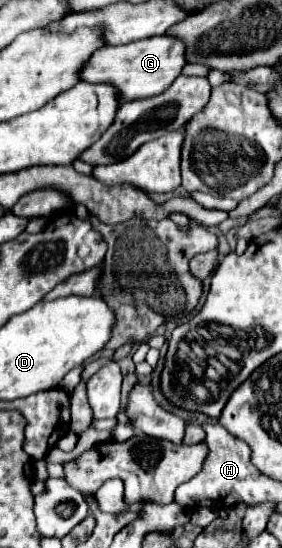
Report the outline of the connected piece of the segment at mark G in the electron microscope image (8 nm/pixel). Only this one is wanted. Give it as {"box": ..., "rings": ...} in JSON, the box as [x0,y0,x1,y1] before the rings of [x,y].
{"box":[82,36,186,100],"rings":[[[150,36],[144,40],[136,40],[122,46],[106,46],[92,54],[88,66],[82,72],[82,80],[86,82],[110,82],[120,92],[120,98],[138,100],[162,94],[186,66],[186,44],[174,36]]]}

